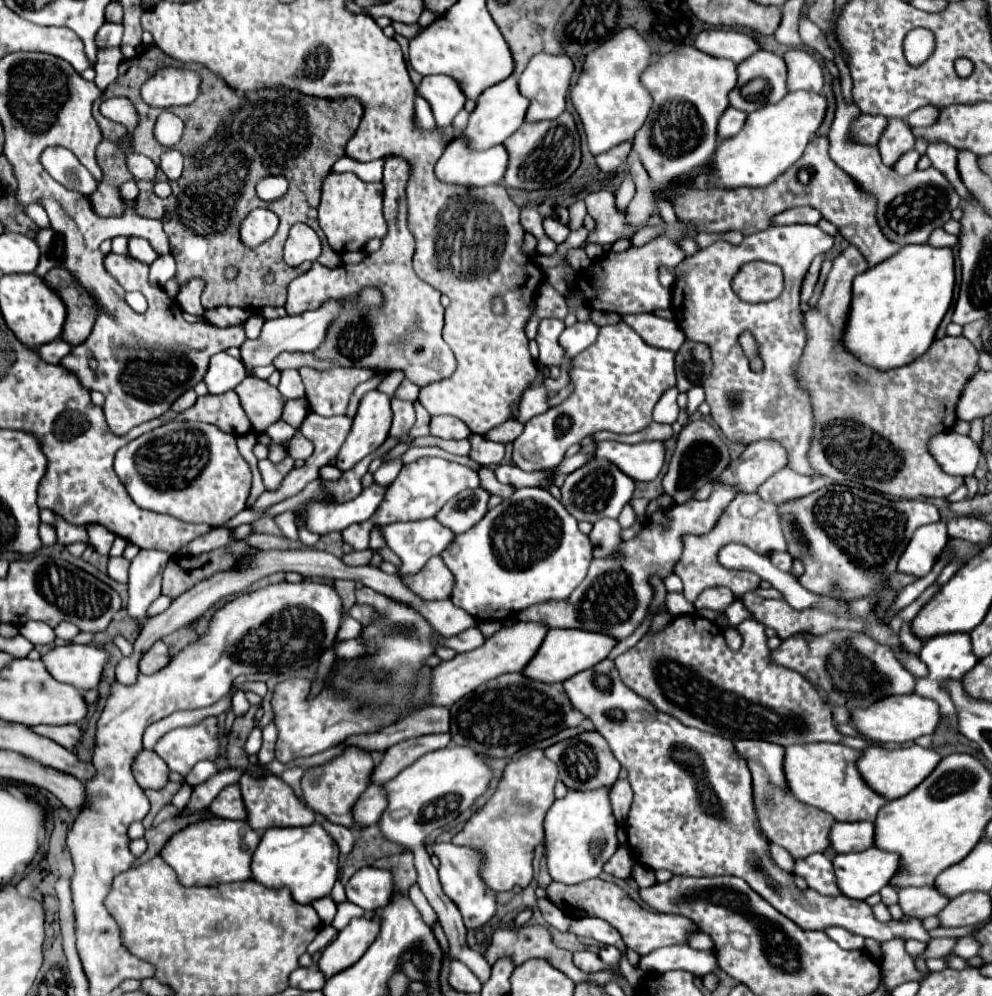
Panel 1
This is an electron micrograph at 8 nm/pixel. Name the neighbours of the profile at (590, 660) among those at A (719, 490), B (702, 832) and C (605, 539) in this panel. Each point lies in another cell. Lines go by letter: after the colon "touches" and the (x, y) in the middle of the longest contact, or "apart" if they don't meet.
A: touches (588, 630)
B: touches (584, 669)
C: apart

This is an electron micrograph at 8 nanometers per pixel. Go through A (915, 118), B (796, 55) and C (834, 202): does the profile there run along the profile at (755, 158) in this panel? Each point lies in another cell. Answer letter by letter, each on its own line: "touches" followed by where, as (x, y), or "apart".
A: apart
B: touches (805, 90)
C: touches (750, 185)

